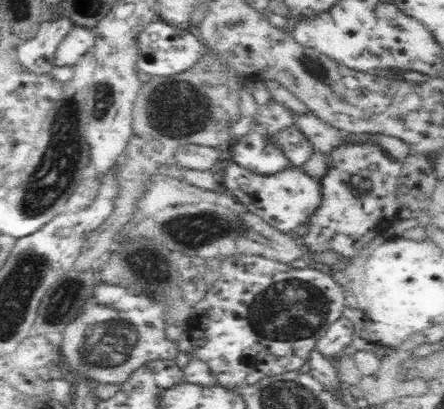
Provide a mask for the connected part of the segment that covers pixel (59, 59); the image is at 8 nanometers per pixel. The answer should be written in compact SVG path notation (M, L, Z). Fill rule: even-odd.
M73 27L59 43L54 54L53 65L56 71L59 72L64 66L78 66L89 52L97 51L97 38L95 36L94 30L85 27Z

